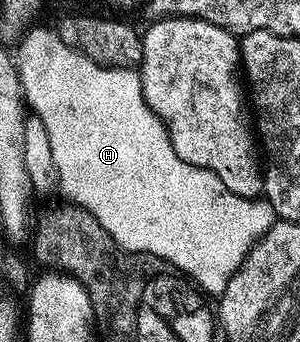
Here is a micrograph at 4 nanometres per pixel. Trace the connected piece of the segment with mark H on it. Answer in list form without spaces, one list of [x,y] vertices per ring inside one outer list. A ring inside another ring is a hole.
[[[31,27],[21,37],[23,40],[18,44],[18,52],[16,48],[18,77],[22,83],[22,94],[29,111],[38,116],[40,122],[44,122],[44,130],[48,130],[48,142],[52,146],[52,155],[56,161],[58,187],[61,195],[66,195],[63,197],[69,203],[79,204],[84,210],[88,210],[88,214],[92,214],[96,218],[96,222],[100,222],[100,226],[104,226],[104,230],[108,230],[108,234],[120,247],[126,248],[130,252],[151,252],[153,256],[164,258],[169,264],[174,264],[185,272],[203,292],[214,298],[221,297],[232,274],[236,274],[236,270],[242,265],[248,253],[253,250],[258,239],[276,223],[274,208],[265,198],[232,194],[232,190],[228,190],[228,186],[224,186],[224,182],[220,182],[220,178],[216,178],[216,174],[212,170],[204,170],[184,162],[184,158],[180,158],[180,154],[176,154],[170,141],[170,135],[162,125],[162,120],[148,106],[142,93],[142,78],[137,71],[128,68],[102,68],[87,56],[81,56],[76,49],[64,46],[64,42],[53,27],[33,28]]]

